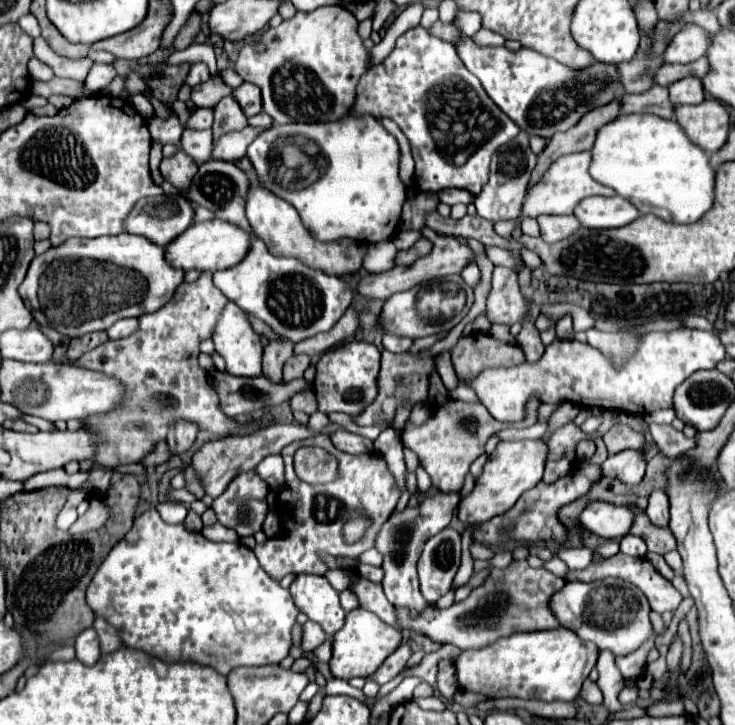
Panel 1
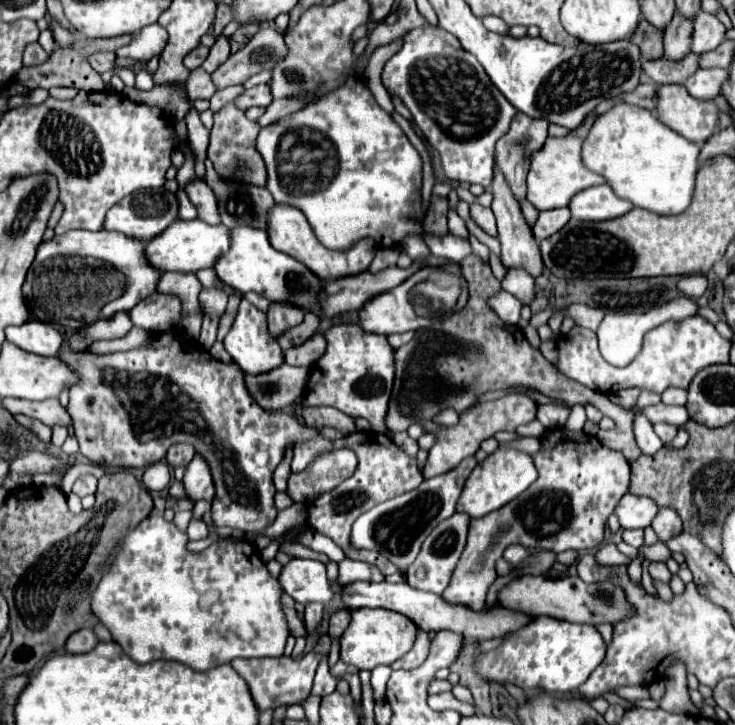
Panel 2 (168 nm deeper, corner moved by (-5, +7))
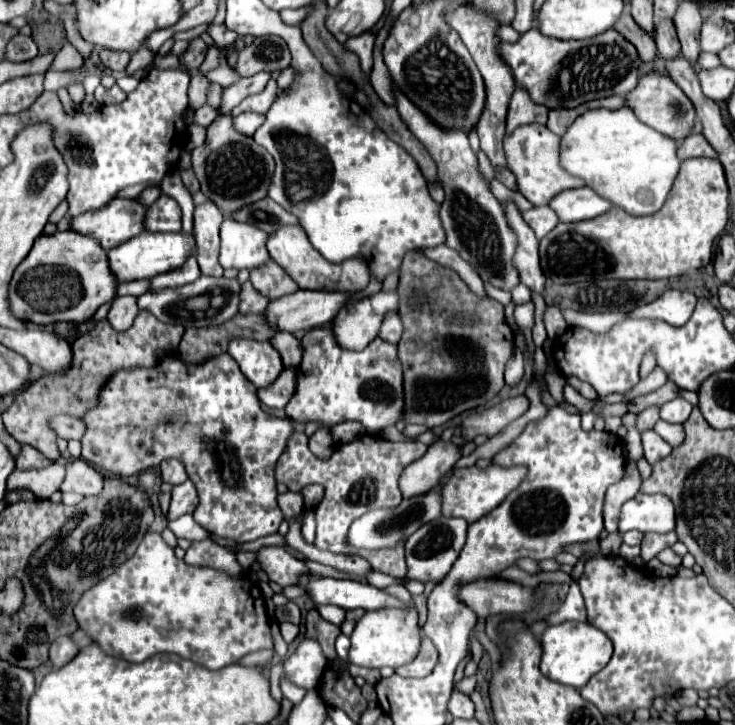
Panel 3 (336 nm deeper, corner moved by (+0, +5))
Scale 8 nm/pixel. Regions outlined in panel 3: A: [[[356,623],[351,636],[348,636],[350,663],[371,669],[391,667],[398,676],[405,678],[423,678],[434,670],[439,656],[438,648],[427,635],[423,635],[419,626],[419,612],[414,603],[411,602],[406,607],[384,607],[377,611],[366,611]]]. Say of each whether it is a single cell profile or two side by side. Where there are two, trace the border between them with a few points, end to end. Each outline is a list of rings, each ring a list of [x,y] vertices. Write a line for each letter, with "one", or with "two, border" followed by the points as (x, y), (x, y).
A: two, border (423, 635), (418, 652), (414, 658), (395, 669)

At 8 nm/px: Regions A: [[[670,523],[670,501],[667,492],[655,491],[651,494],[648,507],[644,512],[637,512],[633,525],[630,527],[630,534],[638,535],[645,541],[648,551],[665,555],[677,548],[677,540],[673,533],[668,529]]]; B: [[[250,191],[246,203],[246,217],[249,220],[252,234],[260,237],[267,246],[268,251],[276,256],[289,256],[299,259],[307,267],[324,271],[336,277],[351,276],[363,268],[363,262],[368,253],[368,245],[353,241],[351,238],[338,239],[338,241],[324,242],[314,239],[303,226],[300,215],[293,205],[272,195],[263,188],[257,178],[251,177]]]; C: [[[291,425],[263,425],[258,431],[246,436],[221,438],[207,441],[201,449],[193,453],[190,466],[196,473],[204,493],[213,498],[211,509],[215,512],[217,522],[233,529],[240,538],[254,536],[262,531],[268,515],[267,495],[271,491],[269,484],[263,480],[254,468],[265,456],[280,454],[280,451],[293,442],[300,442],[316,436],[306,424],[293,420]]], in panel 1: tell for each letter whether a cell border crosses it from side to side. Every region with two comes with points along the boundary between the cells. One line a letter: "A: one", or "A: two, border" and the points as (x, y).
A: two, border (644, 511), (656, 526), (667, 527)
B: one
C: two, border (253, 470), (250, 469), (238, 473), (220, 495), (213, 500)

